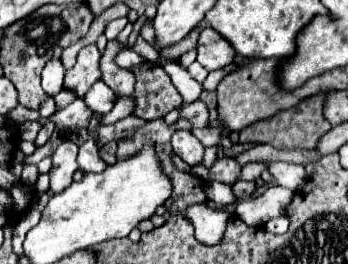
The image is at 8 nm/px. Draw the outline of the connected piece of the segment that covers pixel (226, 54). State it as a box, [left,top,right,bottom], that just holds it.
[196,27,236,71]

